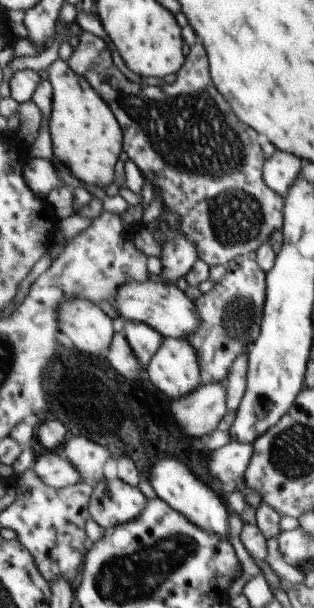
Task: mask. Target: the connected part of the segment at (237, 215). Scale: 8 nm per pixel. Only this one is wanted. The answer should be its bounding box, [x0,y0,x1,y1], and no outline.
[66,31,283,268]

